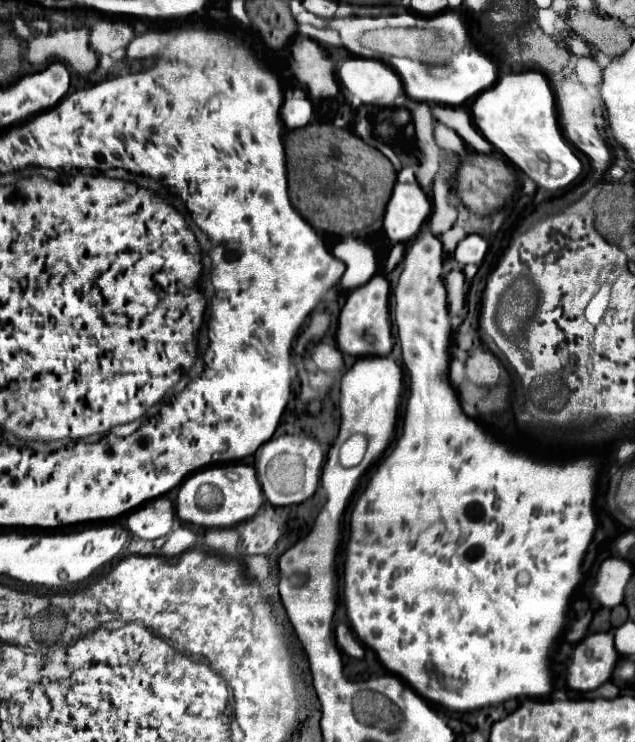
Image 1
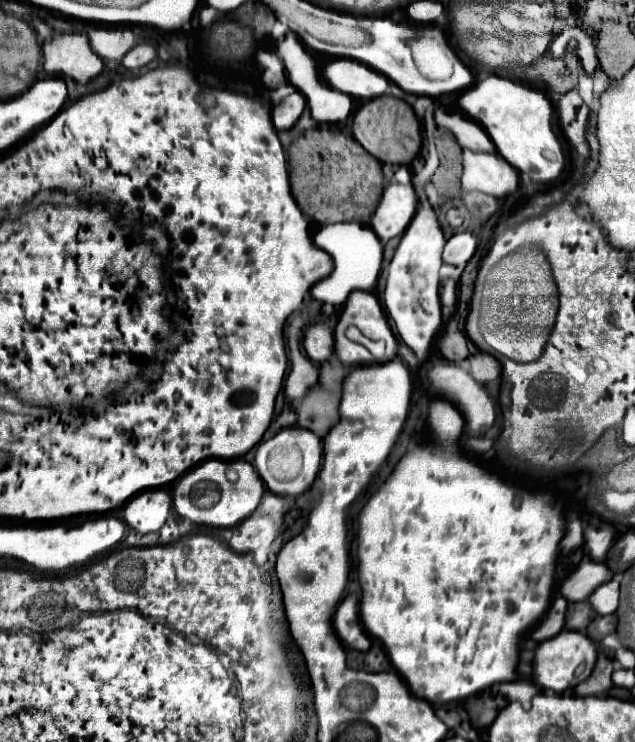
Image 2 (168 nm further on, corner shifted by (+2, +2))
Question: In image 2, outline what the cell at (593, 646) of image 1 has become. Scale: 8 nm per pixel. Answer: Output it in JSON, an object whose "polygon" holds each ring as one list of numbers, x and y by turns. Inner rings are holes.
{"polygon":[[563,630,555,638,539,644,537,656,533,662,535,670,535,682,537,686,545,690,553,690,557,694,565,692,567,688,575,688,579,682,587,680,595,668,597,662,597,646,595,642,583,634,583,632,573,632,573,630]]}

